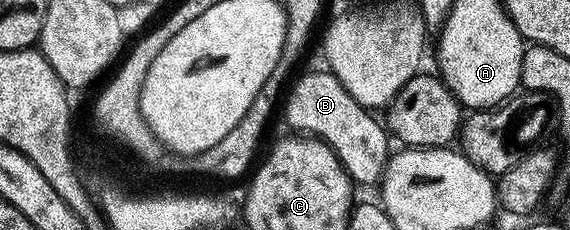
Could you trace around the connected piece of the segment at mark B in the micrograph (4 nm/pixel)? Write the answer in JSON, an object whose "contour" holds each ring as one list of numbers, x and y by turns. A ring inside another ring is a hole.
{"contour":[[331,71,308,73,296,86,291,86,283,106,289,130,309,138,323,141,336,152,336,158,357,186,372,185,381,180,388,167,389,134,385,126,375,121,373,114,356,102,354,95,342,87,342,83],[292,93,292,94,291,94],[288,101,288,106,287,105],[385,133,385,134,384,134]]}

